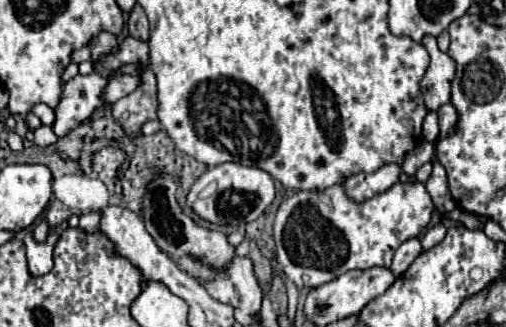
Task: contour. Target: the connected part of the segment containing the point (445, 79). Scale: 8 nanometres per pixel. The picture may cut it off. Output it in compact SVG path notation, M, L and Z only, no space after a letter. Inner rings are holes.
M429 34L427 38L423 38L423 46L431 56L431 64L421 82L423 98L427 110L437 110L439 106L451 100L451 80L455 76L455 60L449 54L441 52L437 46L437 38L431 38Z

